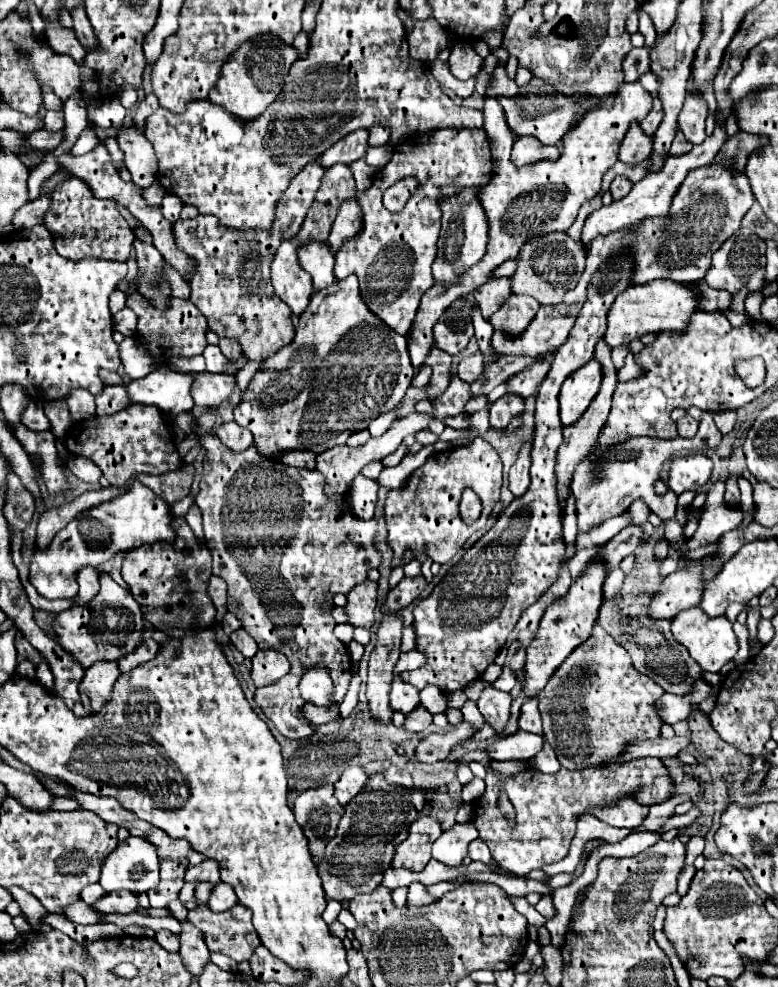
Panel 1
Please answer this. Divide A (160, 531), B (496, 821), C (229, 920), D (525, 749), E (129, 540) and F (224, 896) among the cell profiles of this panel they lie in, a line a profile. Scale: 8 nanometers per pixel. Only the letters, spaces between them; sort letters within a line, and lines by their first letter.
A E
B
C
D
F

